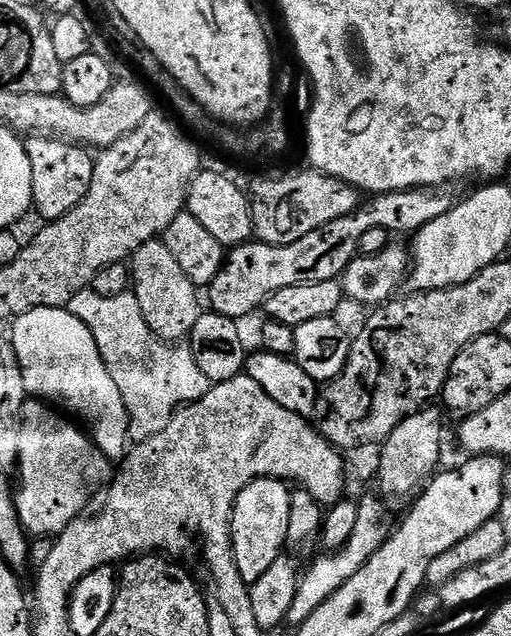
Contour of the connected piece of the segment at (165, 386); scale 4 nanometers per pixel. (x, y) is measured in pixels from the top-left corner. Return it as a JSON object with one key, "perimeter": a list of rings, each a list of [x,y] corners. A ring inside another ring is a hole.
{"perimeter":[[[90,288],[74,296],[67,308],[87,324],[107,364],[107,372],[111,372],[111,380],[115,380],[123,396],[132,425],[136,429],[138,426],[142,435],[163,432],[182,406],[192,406],[207,396],[211,384],[199,364],[195,364],[192,349],[177,350],[181,348],[156,338],[143,318],[139,300],[131,292],[123,296],[99,296]]]}

